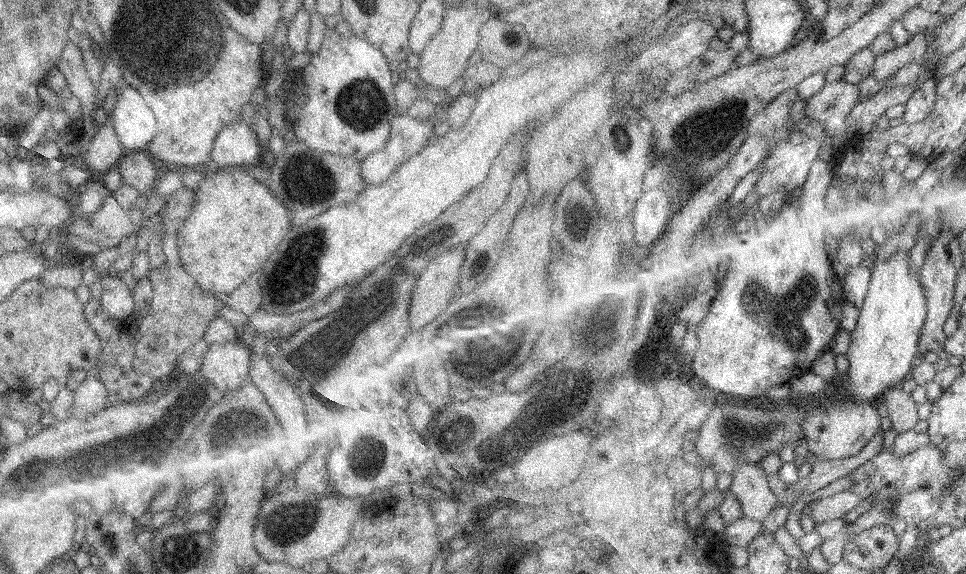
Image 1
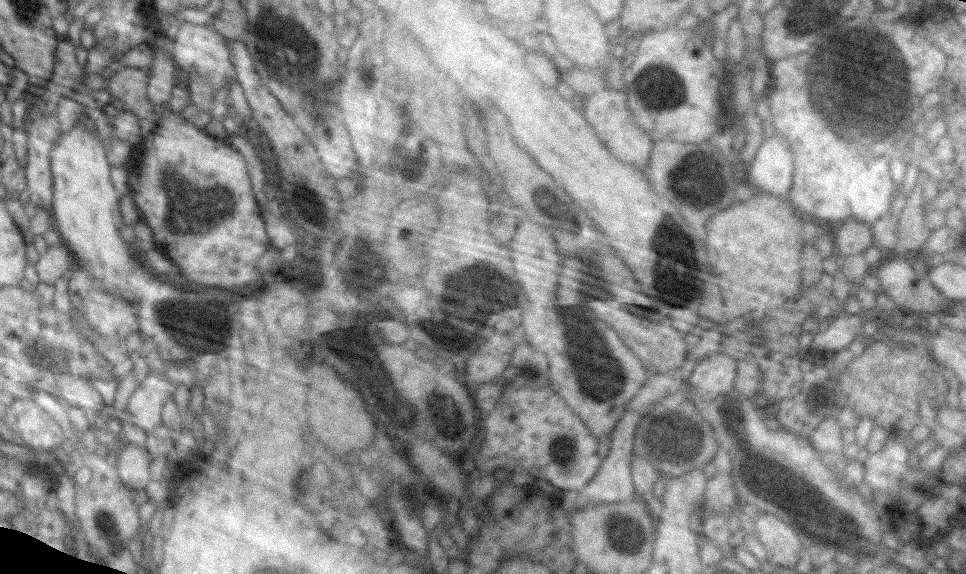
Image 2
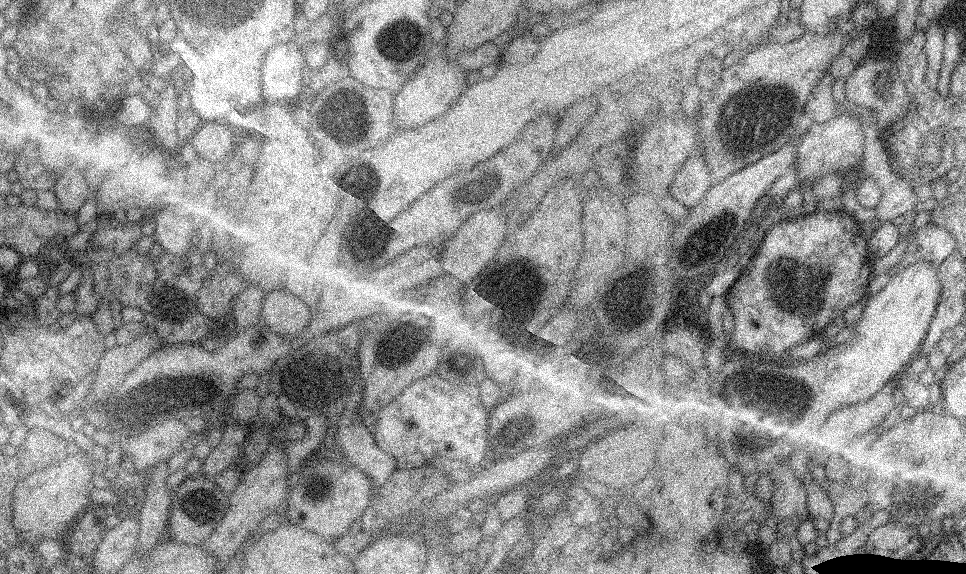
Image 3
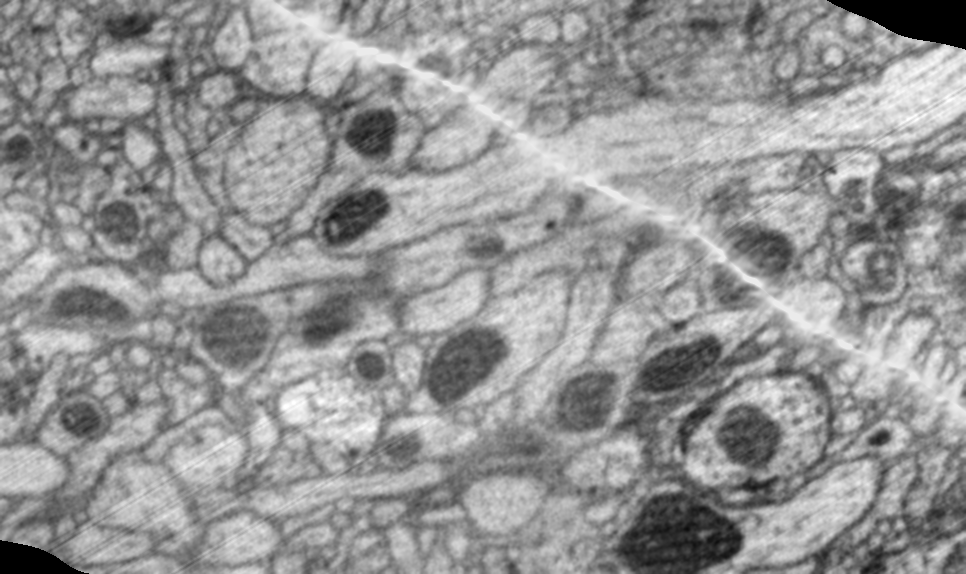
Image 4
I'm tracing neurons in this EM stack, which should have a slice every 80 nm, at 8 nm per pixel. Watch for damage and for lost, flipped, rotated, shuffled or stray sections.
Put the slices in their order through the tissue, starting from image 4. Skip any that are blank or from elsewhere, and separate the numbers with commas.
4, 3, 2, 1

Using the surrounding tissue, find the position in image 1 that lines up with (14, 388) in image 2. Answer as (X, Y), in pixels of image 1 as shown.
(893, 521)

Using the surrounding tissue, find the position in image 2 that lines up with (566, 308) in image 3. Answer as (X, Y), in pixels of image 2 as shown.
(420, 298)

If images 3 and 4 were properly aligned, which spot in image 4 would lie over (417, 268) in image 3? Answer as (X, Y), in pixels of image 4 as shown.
(378, 270)

